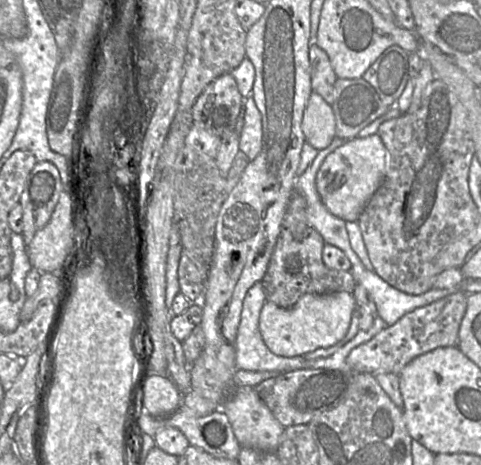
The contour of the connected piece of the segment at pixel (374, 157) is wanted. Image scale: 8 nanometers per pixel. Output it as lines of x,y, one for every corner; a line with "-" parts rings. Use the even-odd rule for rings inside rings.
377,134
352,138
331,152
316,175
316,189
327,210
344,221
357,222
374,193
381,186
387,167
387,150

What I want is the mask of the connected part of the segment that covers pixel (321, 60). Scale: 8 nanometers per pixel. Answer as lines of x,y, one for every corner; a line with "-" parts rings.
317,44
309,48
312,91
318,93
328,104
334,101
336,74
327,53

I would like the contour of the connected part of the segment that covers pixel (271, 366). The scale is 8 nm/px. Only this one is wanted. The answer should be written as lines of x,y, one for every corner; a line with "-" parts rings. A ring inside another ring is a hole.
255,282
247,291
243,305
239,327
237,330
236,342
235,342
235,364
237,370
248,371
270,371
286,373
299,369
328,369
339,370
343,373
359,373
351,371
350,367
346,363
348,354
357,346
369,341
377,333
387,327
387,324
378,316
374,316
372,326
367,330
359,330
357,334
347,342
342,348
340,348
334,354
325,357
317,358
313,360
306,360
303,356
283,357
272,353
264,343
260,330
259,330
259,317
263,305
266,303
266,297
262,282

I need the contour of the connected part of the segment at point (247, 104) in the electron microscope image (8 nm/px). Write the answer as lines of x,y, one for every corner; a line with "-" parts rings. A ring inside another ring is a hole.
252,95
244,99
243,109
244,125
239,138
239,150
252,161
262,147
262,116

